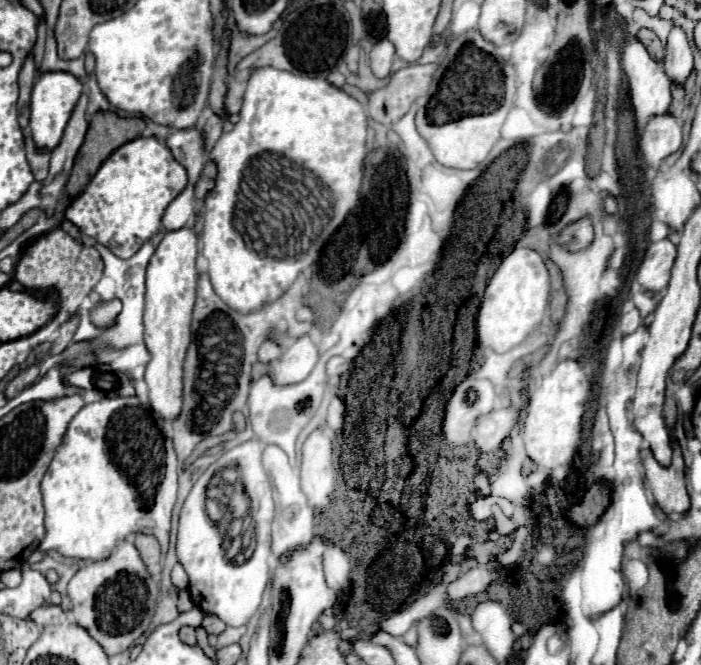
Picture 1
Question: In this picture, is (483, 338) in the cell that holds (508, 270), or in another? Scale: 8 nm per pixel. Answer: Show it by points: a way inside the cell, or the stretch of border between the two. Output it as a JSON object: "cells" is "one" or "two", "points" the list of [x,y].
{"cells":"one","points":[[500,304]]}

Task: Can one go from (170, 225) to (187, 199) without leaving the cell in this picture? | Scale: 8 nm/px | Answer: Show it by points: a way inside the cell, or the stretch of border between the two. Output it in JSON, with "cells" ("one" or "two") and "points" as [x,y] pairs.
{"cells":"one","points":[[177,212]]}

